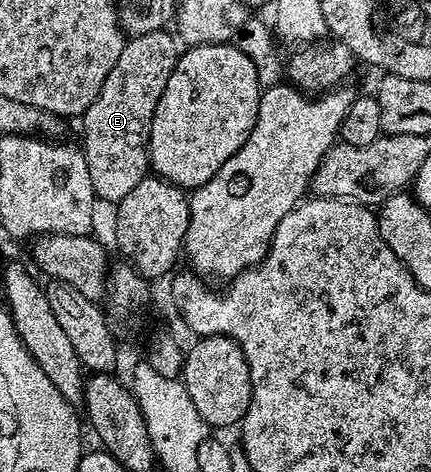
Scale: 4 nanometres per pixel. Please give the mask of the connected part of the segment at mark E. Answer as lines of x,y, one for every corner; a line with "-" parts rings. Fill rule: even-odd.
168,30
131,37
125,43
122,54
118,54
114,70
106,74
106,82
102,82
98,98
94,98
94,102
82,114
84,120
82,151
86,158
86,166
90,170
90,182
101,201
109,200
109,205
112,206
119,204
122,198
126,198
126,194
130,194
130,190
134,190
134,186
138,186
138,182
142,182
144,176
149,175
147,143
154,110
158,106
158,98
162,98
162,90
166,90
166,82
170,82
170,74
178,62
181,51
177,37

